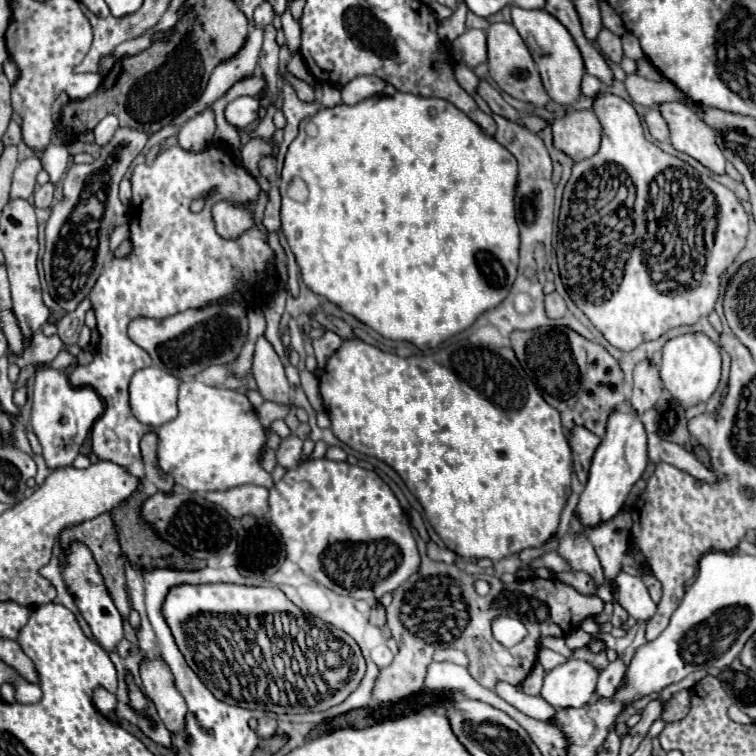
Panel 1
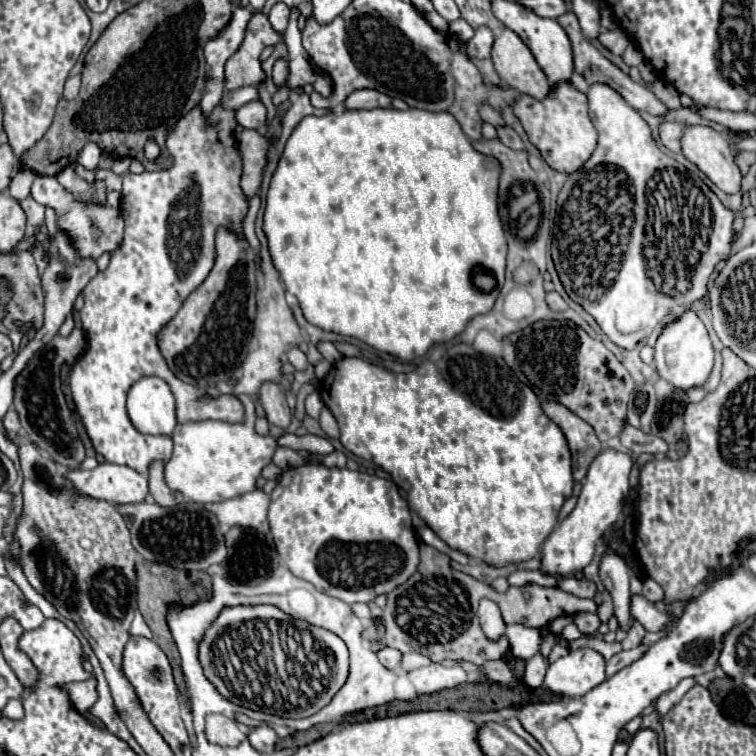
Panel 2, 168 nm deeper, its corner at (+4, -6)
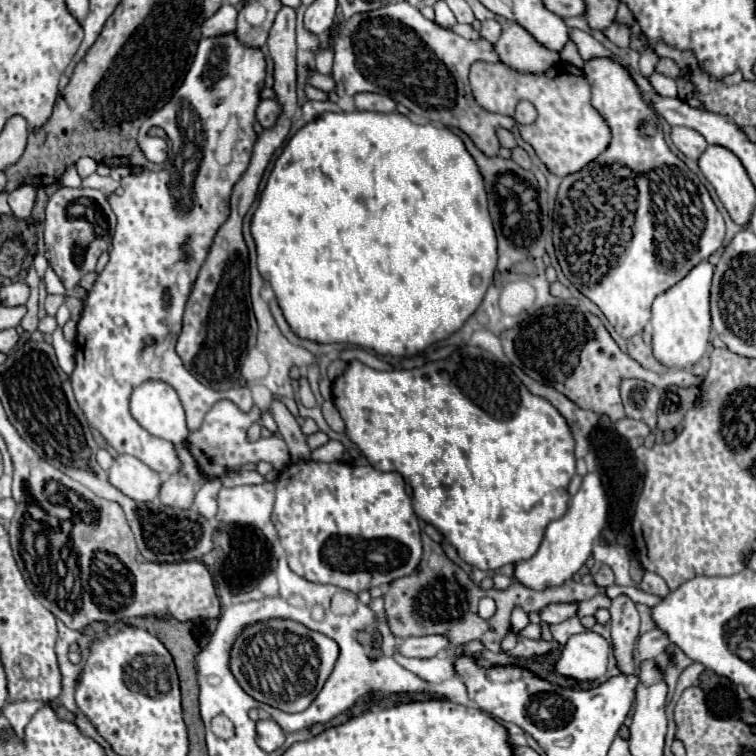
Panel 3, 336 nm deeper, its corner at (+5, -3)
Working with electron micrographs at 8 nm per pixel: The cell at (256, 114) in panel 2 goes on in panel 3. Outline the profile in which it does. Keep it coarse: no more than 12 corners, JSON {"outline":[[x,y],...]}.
{"outline":[[261,100],[257,120],[263,128],[273,128],[281,116],[277,100]]}

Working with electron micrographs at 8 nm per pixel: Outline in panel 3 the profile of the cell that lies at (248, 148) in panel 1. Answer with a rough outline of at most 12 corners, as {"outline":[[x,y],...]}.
{"outline":[[311,74],[311,84],[323,92],[335,90],[331,76]]}

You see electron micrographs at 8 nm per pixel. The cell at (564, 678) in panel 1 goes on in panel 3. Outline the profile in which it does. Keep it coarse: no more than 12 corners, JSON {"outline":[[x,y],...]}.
{"outline":[[593,630],[569,636],[555,668],[601,680],[609,642]]}

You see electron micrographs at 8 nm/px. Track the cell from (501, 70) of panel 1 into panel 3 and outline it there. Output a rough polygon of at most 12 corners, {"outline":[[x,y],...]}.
{"outline":[[515,22],[495,50],[503,64],[539,74],[559,62]]}

